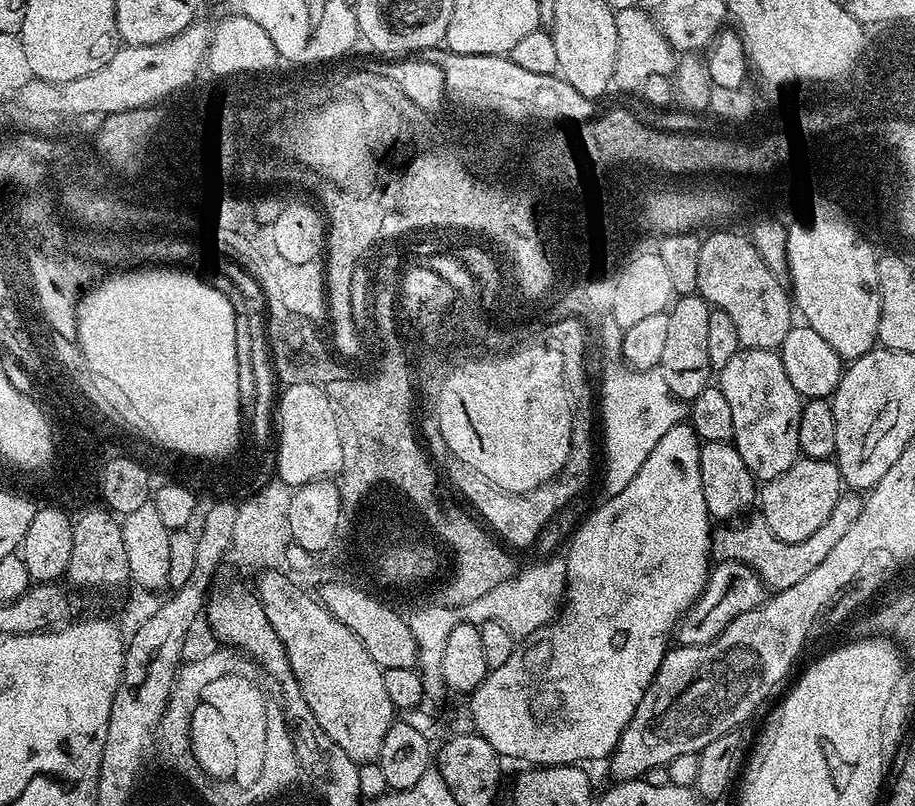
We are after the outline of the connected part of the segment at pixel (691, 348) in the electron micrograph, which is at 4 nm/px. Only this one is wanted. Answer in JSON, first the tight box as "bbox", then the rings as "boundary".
{"bbox":[658,294,713,402],"boundary":[[[684,294],[673,299],[667,309],[670,323],[666,333],[666,342],[662,349],[662,358],[658,365],[658,375],[665,380],[666,386],[683,402],[691,402],[702,394],[702,390],[709,387],[708,375],[713,375],[710,358],[706,351],[708,323],[712,308],[708,301],[699,294]]]}

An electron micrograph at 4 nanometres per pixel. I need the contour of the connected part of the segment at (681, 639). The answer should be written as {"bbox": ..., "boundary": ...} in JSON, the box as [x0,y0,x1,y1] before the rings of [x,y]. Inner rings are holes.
{"bbox":[674,560,766,646],"boundary":[[[720,560],[709,571],[708,581],[700,596],[681,616],[679,624],[674,629],[674,640],[680,646],[702,646],[709,644],[738,614],[746,614],[746,610],[754,610],[766,599],[766,585],[760,575],[750,566],[737,560]]]}

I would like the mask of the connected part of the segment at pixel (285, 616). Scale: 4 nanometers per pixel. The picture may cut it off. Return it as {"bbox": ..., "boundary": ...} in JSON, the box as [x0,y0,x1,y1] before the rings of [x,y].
{"bbox":[256,582,394,761],"boundary":[[[275,582],[257,586],[256,592],[271,626],[276,625],[274,633],[285,648],[292,677],[318,724],[353,760],[375,761],[386,730],[394,723],[394,709],[386,686],[382,686],[380,665],[366,654],[360,639],[324,609],[319,599],[308,600],[297,588]]]}

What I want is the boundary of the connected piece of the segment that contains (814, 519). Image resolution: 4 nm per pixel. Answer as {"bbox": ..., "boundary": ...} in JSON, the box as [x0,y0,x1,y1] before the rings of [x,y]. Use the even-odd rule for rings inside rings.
{"bbox":[758,459,842,542],"boundary":[[[831,459],[796,460],[788,470],[778,474],[778,478],[763,481],[758,488],[758,512],[766,518],[766,526],[774,534],[774,538],[782,538],[782,542],[802,542],[802,538],[810,538],[826,518],[830,518],[830,510],[834,510],[834,502],[842,495],[840,467]]]}

